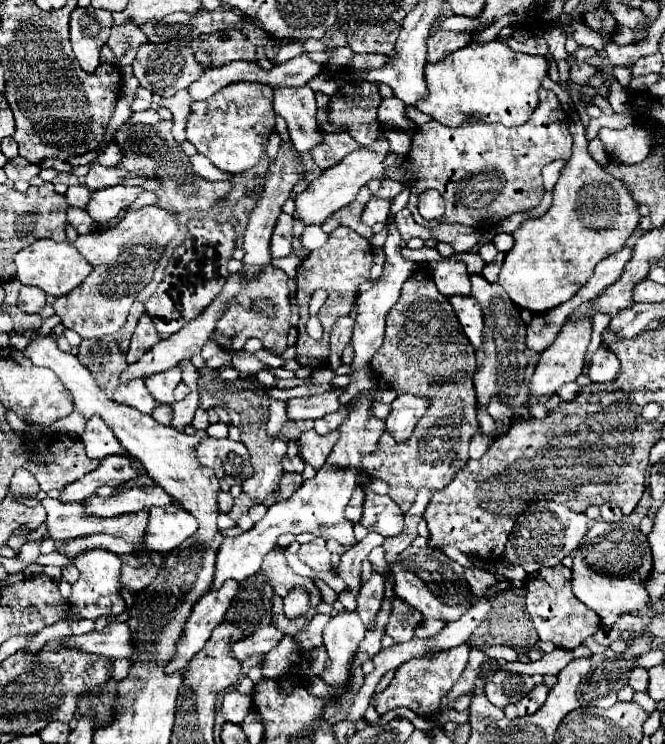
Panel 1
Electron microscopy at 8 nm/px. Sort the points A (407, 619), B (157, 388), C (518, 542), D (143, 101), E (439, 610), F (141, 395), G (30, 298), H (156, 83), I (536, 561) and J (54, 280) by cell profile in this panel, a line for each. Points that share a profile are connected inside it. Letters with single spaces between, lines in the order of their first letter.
A
B
C I
D
E
F
G
H
J

